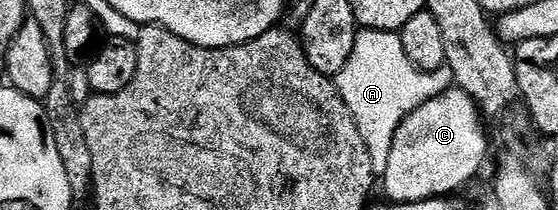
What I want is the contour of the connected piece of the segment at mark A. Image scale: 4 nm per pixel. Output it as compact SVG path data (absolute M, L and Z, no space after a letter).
M361 30L357 33L354 52L341 73L335 77L335 83L347 110L363 134L363 142L371 154L373 171L383 174L387 170L387 158L391 158L391 142L395 130L423 102L443 94L454 87L451 70L441 67L430 72L421 72L407 58L403 42L396 32L370 32Z

